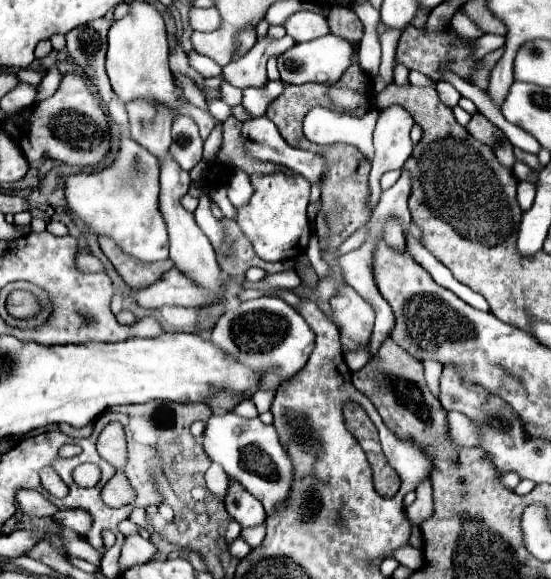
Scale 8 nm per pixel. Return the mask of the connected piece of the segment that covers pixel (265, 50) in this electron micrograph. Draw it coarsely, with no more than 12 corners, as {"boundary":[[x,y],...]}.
{"boundary":[[257,38],[247,56],[229,62],[223,76],[235,88],[263,88],[267,60],[293,44],[279,40]]}

